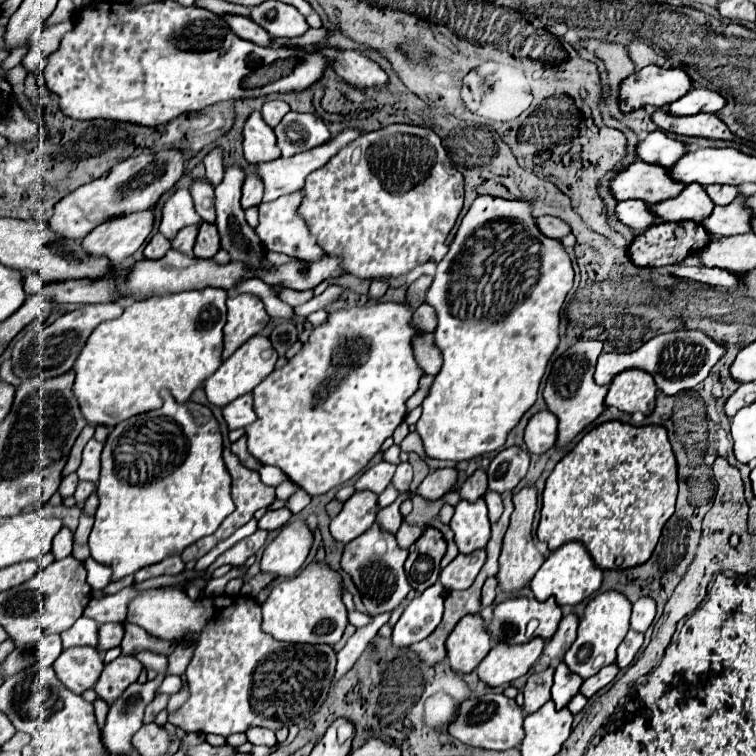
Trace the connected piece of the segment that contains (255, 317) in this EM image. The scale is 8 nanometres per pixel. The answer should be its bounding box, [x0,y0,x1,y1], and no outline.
[224,294,270,360]

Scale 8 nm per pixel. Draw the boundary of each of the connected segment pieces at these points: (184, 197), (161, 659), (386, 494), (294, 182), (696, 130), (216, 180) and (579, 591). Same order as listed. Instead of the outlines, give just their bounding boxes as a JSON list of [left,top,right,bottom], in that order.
[[160,188,198,240],[136,652,168,676],[378,484,400,508],[260,128,366,202],[652,108,736,140],[204,146,224,186],[530,542,604,606]]

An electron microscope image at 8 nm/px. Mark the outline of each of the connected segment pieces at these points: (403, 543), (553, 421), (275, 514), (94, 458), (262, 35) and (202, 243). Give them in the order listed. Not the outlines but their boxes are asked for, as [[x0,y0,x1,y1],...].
[[396,522,422,548],[524,410,558,454],[258,508,294,530],[76,438,102,482],[222,14,270,46],[194,222,220,258]]

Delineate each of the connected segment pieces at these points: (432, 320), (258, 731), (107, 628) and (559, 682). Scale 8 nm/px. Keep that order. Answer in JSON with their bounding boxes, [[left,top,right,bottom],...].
[[412,304,437,333],[246,728,276,746],[98,624,124,650],[552,662,584,708]]

